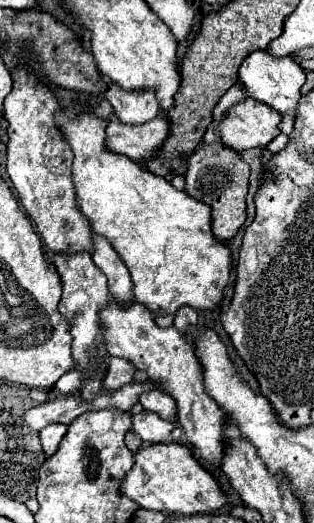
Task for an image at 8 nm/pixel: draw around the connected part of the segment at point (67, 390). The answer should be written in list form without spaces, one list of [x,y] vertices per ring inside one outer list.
[[[69,370],[67,374],[63,374],[63,378],[59,378],[55,388],[61,390],[63,394],[71,394],[71,392],[75,392],[81,386],[81,382],[83,382],[83,372]]]

